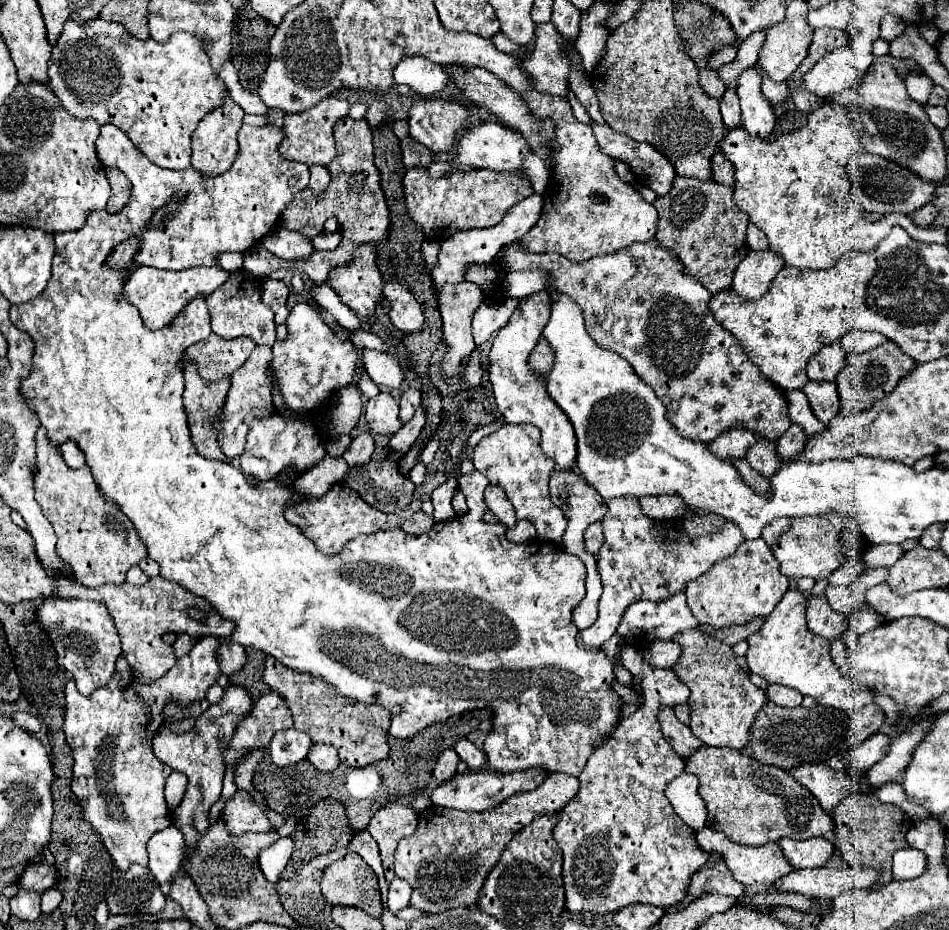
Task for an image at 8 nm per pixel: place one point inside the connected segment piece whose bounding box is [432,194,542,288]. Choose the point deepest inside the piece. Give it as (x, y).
(480, 245)

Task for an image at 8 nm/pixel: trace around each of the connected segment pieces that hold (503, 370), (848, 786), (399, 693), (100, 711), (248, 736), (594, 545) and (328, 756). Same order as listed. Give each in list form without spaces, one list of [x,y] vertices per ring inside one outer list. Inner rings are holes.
[[[546,292],[522,298],[520,304],[516,306],[514,314],[510,316],[508,324],[502,330],[498,330],[494,336],[494,342],[490,348],[488,378],[492,382],[496,406],[504,418],[504,422],[506,424],[530,422],[530,424],[538,426],[542,432],[544,454],[550,456],[560,468],[574,468],[574,456],[576,456],[574,428],[572,428],[568,416],[548,396],[544,380],[538,378],[538,374],[528,364],[530,352],[538,344],[542,328],[548,324],[548,320],[550,320],[550,296]]]
[[[800,764],[790,768],[788,772],[790,776],[794,776],[794,780],[798,780],[806,790],[816,796],[826,812],[832,812],[834,806],[852,792],[852,778],[834,772],[824,764]]]
[[[104,124],[100,128],[100,136],[96,140],[98,158],[102,160],[104,166],[120,168],[132,180],[132,196],[130,196],[130,202],[116,214],[108,214],[106,210],[92,212],[88,216],[86,224],[80,230],[54,234],[56,250],[54,250],[54,260],[52,260],[52,278],[48,280],[46,290],[42,292],[42,296],[36,296],[34,300],[30,300],[26,304],[10,308],[10,322],[18,330],[28,332],[30,338],[34,340],[32,370],[22,380],[20,394],[26,398],[30,410],[38,416],[40,424],[46,428],[48,440],[50,440],[52,446],[62,446],[68,440],[74,440],[78,444],[78,448],[84,452],[88,468],[92,470],[92,476],[94,476],[94,482],[96,482],[98,490],[102,492],[102,496],[106,500],[114,502],[132,520],[138,536],[148,546],[148,556],[160,564],[160,576],[170,580],[170,582],[174,580],[182,588],[210,600],[214,604],[214,608],[224,618],[230,618],[230,620],[236,622],[236,630],[234,630],[230,640],[234,640],[242,646],[254,646],[254,648],[262,650],[264,654],[274,656],[278,662],[286,664],[288,668],[292,668],[296,672],[308,672],[308,674],[320,676],[328,684],[338,688],[338,692],[342,692],[348,698],[362,700],[366,704],[374,704],[374,702],[382,704],[384,708],[388,708],[392,712],[390,736],[394,736],[394,738],[408,738],[408,736],[420,732],[422,728],[426,728],[434,722],[448,720],[454,714],[462,714],[462,712],[476,710],[476,708],[492,708],[496,730],[490,730],[490,734],[484,742],[484,752],[488,756],[488,766],[492,770],[496,770],[496,772],[514,772],[514,770],[522,770],[522,768],[534,768],[534,764],[542,764],[544,768],[550,768],[550,772],[566,772],[566,774],[578,776],[582,772],[582,768],[586,766],[586,760],[592,754],[590,744],[594,744],[594,740],[598,740],[598,736],[602,736],[602,732],[610,732],[610,724],[614,724],[614,696],[618,696],[612,690],[614,662],[608,660],[606,654],[600,652],[600,650],[586,650],[586,648],[582,650],[576,644],[578,628],[572,624],[572,610],[582,602],[582,598],[586,594],[586,588],[584,588],[586,568],[584,568],[582,560],[578,560],[576,556],[570,556],[568,552],[564,552],[558,546],[550,546],[550,544],[542,544],[542,542],[510,544],[504,536],[506,528],[502,524],[484,522],[482,520],[482,512],[484,512],[484,505],[486,505],[484,491],[488,482],[486,482],[486,476],[482,476],[482,472],[478,472],[478,470],[458,478],[458,490],[464,494],[469,507],[466,516],[456,516],[448,522],[438,522],[428,532],[424,532],[420,536],[404,534],[400,528],[380,530],[372,536],[360,536],[360,538],[350,540],[350,544],[336,556],[320,554],[314,548],[312,540],[306,540],[306,536],[302,536],[302,532],[298,532],[298,528],[294,528],[290,522],[284,520],[282,512],[284,512],[286,504],[292,500],[290,496],[296,494],[296,492],[302,492],[302,496],[308,496],[308,498],[318,498],[324,496],[334,484],[340,484],[342,476],[348,470],[346,462],[342,462],[340,458],[326,456],[326,460],[322,460],[322,464],[318,464],[318,468],[312,468],[310,472],[304,472],[288,488],[284,488],[280,484],[274,484],[274,480],[268,480],[266,484],[258,484],[258,488],[250,488],[250,484],[246,484],[246,478],[242,476],[240,468],[234,468],[232,464],[224,464],[224,462],[216,462],[216,460],[206,460],[204,456],[200,456],[196,452],[192,440],[190,440],[186,412],[184,412],[184,406],[182,406],[184,372],[180,368],[180,362],[182,362],[184,352],[186,352],[188,346],[192,346],[198,340],[208,338],[210,332],[212,332],[204,296],[194,298],[188,306],[182,308],[182,312],[168,326],[164,326],[156,332],[148,330],[142,322],[142,316],[140,316],[138,308],[134,308],[132,304],[128,304],[122,298],[126,280],[140,266],[154,266],[154,268],[170,270],[170,272],[186,270],[186,268],[192,268],[192,266],[218,266],[218,256],[222,252],[248,250],[250,246],[260,242],[266,234],[270,234],[274,230],[274,224],[278,224],[280,212],[286,208],[286,204],[290,204],[290,200],[300,190],[304,190],[308,186],[308,166],[282,158],[280,150],[278,150],[282,138],[284,138],[282,128],[276,128],[272,124],[242,126],[240,132],[238,132],[240,148],[238,148],[238,154],[236,154],[236,160],[234,160],[232,168],[228,172],[216,176],[216,178],[204,178],[192,166],[186,168],[186,170],[168,170],[168,168],[160,168],[160,166],[152,164],[130,142],[126,132],[122,132],[114,124]],[[172,200],[178,204],[176,212],[170,214],[168,218],[164,218],[158,226],[152,226],[154,212],[160,210],[160,208],[166,208]],[[134,236],[138,238],[138,252],[136,252],[134,262],[130,264],[130,268],[124,268],[124,270],[108,268],[106,258],[112,254],[112,250],[120,242],[130,240]],[[442,646],[450,646],[450,650],[446,652]],[[516,658],[536,658],[536,660],[524,660],[522,664],[520,662],[516,664]]]
[[[218,638],[196,640],[192,650],[184,658],[178,658],[178,664],[158,684],[150,684],[150,688],[134,684],[134,678],[130,686],[122,688],[118,674],[90,696],[80,696],[72,680],[64,688],[66,710],[62,730],[74,756],[72,792],[82,806],[82,818],[100,834],[118,870],[126,870],[132,864],[146,866],[148,840],[172,826],[172,816],[164,800],[164,784],[172,770],[154,758],[152,738],[164,722],[162,708],[170,700],[178,700],[180,704],[202,700],[206,688],[216,682],[220,668],[214,648],[218,648]]]
[[[272,690],[262,694],[250,716],[238,728],[234,744],[230,744],[230,752],[226,752],[226,766],[230,766],[230,760],[234,760],[242,748],[268,748],[272,736],[280,730],[292,728],[292,724],[292,712],[286,700]]]
[[[594,522],[586,528],[584,532],[584,540],[586,540],[586,550],[596,556],[600,550],[600,546],[604,544],[604,532],[602,532],[602,524]]]
[[[312,744],[308,756],[306,756],[316,770],[320,772],[332,772],[338,768],[340,760],[338,760],[338,752],[332,746],[322,746],[322,744]]]

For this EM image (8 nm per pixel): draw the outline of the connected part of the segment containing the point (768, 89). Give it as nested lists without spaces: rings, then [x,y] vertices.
[[[754,66],[754,68],[756,68],[756,72],[762,76],[760,90],[762,90],[764,98],[770,102],[770,106],[772,106],[772,108],[782,106],[782,104],[786,102],[786,86],[784,86],[784,82],[782,82],[782,84],[772,82],[772,80],[766,76],[766,72],[764,72],[760,66]]]

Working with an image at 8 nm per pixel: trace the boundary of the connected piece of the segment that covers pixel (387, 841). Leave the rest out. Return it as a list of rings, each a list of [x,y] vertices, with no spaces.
[[[398,801],[388,803],[386,808],[380,808],[372,818],[366,830],[372,834],[380,848],[380,858],[384,866],[386,880],[394,878],[394,852],[402,836],[410,836],[416,832],[418,816],[410,806],[404,806]]]

